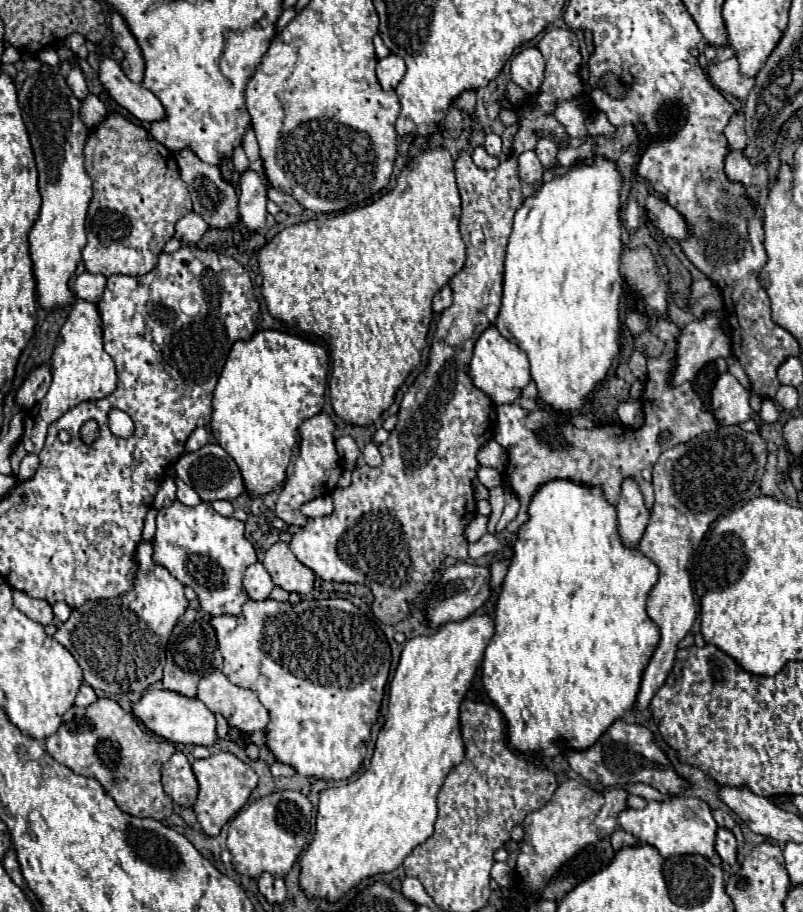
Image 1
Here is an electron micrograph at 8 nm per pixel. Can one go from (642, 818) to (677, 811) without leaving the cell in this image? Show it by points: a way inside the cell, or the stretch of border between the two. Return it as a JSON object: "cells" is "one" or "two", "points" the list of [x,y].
{"cells":"one","points":[[651,812],[657,819],[664,815]]}

